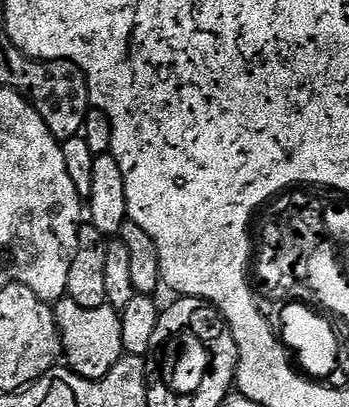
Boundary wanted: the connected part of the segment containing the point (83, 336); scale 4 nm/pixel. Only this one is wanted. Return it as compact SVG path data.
M67 298L55 301L56 324L60 327L60 342L62 356L67 367L79 376L88 380L100 380L125 355L123 346L123 330L121 326L121 313L112 309L112 306L102 308L83 308L78 302Z

